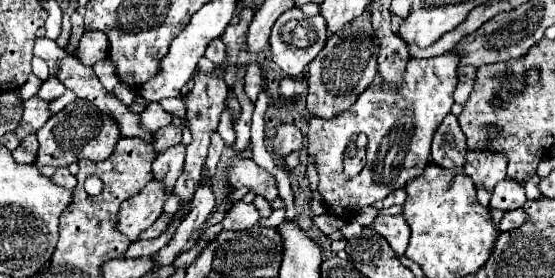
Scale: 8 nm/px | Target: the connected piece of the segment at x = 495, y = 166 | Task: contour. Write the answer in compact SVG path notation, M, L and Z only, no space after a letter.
M486 151L468 153L464 171L476 185L484 185L486 191L492 191L498 181L506 179L506 157Z

